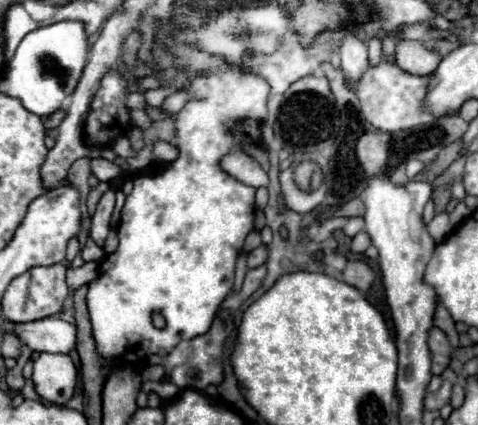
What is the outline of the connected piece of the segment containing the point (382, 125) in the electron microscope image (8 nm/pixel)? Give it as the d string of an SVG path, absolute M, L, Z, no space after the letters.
M382 59L378 67L370 67L360 79L360 85L356 85L356 97L360 101L364 117L376 129L388 131L388 133L412 129L416 125L434 121L432 115L420 109L426 91L428 91L428 77L416 77L416 75L404 73L396 63L390 63L386 59Z

